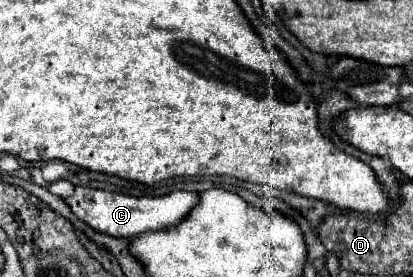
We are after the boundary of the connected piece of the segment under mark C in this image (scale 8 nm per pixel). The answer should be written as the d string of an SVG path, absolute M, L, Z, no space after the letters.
M75 187L73 195L65 199L71 211L91 225L95 231L111 237L133 237L147 231L165 229L177 225L181 219L189 215L189 211L197 205L197 195L187 191L173 191L161 197L133 197L123 193L111 193L103 189L89 189L89 187Z

